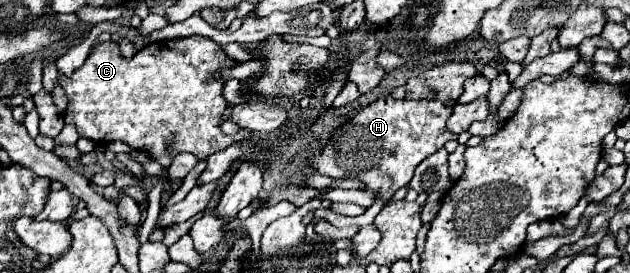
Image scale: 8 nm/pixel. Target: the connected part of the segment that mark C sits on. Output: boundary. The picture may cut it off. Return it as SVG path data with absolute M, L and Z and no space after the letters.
M203 36L153 42L139 50L131 60L121 56L115 42L103 42L85 60L85 64L73 72L73 76L59 78L59 84L69 98L65 122L77 124L79 136L89 138L95 144L109 144L115 140L127 142L133 150L147 152L163 168L169 168L173 158L181 152L191 152L199 162L205 162L211 154L253 136L251 130L239 130L233 136L221 132L225 112L223 70L233 66L235 62L223 52L223 48Z

